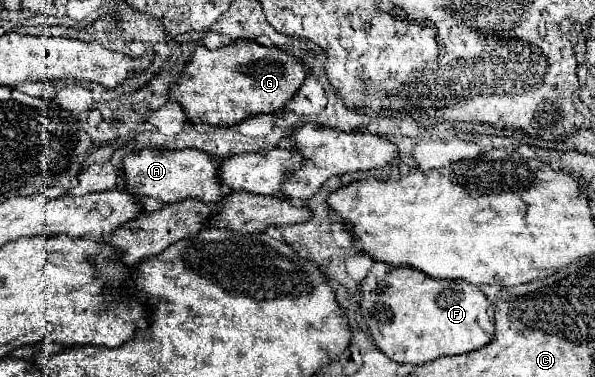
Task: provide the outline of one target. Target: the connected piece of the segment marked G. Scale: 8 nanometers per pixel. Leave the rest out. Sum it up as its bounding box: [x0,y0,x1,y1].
[169,39,307,127]

